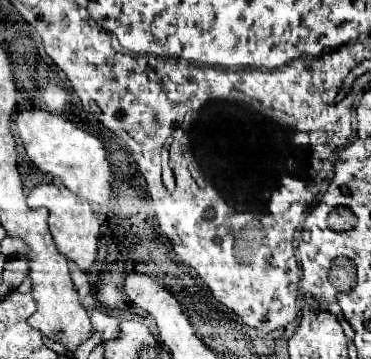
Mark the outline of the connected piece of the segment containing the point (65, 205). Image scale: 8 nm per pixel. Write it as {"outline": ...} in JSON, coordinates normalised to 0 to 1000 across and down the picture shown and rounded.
{"outline":[[[105,513],[105,518],[94,518],[84,529],[73,557],[132,579],[132,641],[143,652],[143,669],[148,669],[159,702],[175,719],[197,724],[224,758],[235,758],[245,747],[245,735],[256,730],[261,691],[267,691],[267,663],[272,663],[267,607],[256,596],[240,596],[240,574],[208,563],[202,546],[175,518]]]}

